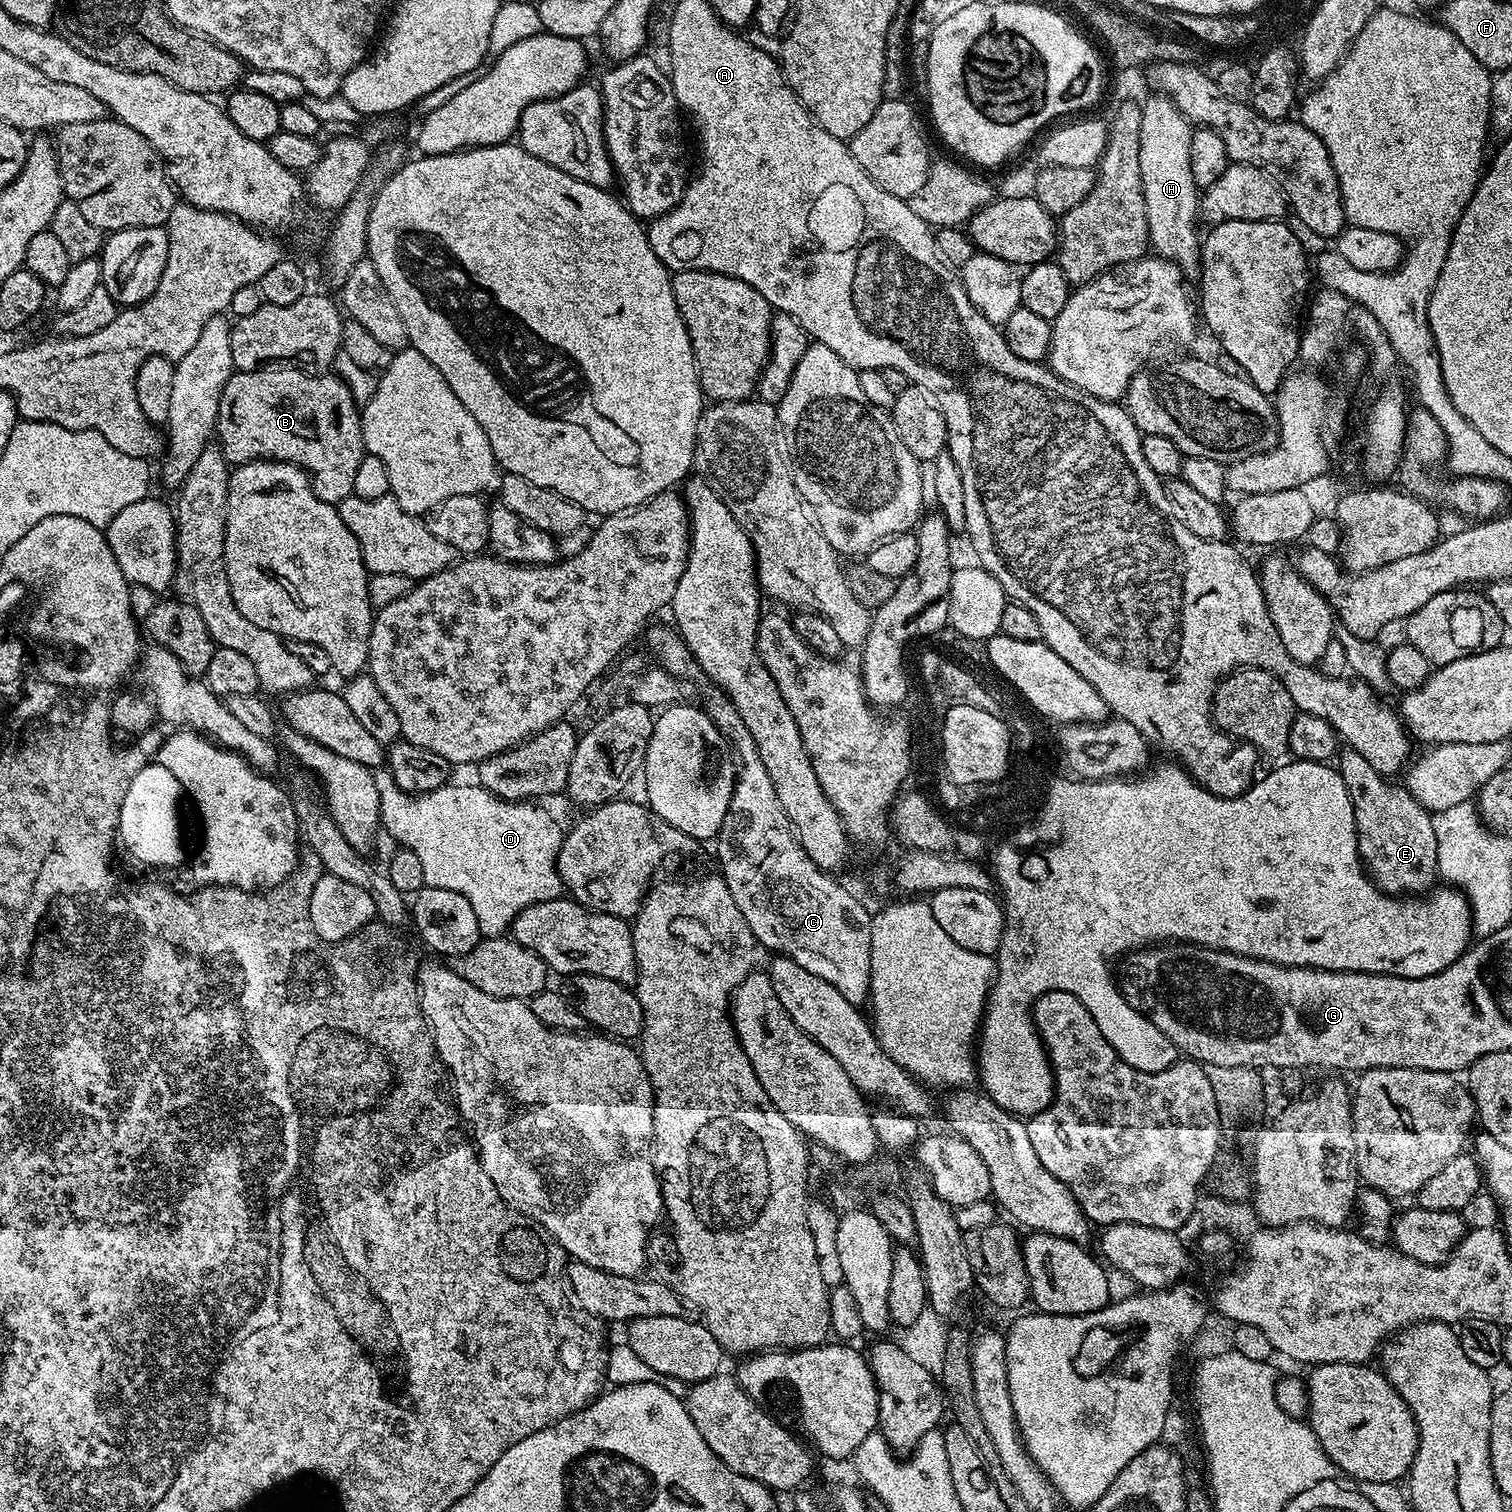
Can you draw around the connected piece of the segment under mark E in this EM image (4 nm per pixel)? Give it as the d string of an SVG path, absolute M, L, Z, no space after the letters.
M1345 747L1339 753L1339 760L1338 771L1346 790L1350 794L1350 802L1354 806L1358 855L1366 865L1376 887L1381 892L1389 894L1427 893L1438 880L1433 813L1425 808L1423 804L1419 804L1408 793L1407 787L1400 785L1399 788L1398 785L1391 784L1393 782L1391 779L1385 778L1378 770L1370 766L1363 754L1356 752L1352 747Z

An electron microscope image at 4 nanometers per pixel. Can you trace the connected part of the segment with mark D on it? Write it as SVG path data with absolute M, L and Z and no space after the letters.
M383 774L375 777L376 790L378 792L378 802L380 803L380 823L383 831L391 839L396 840L400 845L408 848L412 852L414 858L418 858L422 866L422 874L424 875L424 883L430 888L441 888L442 890L454 890L458 894L462 894L462 898L466 898L468 907L472 910L472 916L478 922L481 933L488 938L496 938L501 935L500 932L509 927L512 919L519 914L526 906L537 904L539 900L553 899L554 892L552 887L557 887L558 877L556 874L556 856L560 853L560 845L562 843L562 828L552 821L552 816L548 812L543 812L537 805L532 802L509 802L501 800L498 796L493 796L485 788L472 784L452 784L445 783L444 787L436 788L432 792L422 792L419 794L409 794L402 792L400 787L393 782L391 775Z

